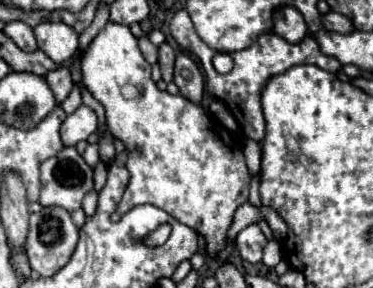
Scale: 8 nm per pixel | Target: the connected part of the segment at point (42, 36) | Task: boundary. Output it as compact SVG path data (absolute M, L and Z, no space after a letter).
M42 21L42 25L34 27L34 35L36 35L38 47L54 63L68 61L74 55L74 51L78 49L78 33L72 27L68 27L66 23Z

